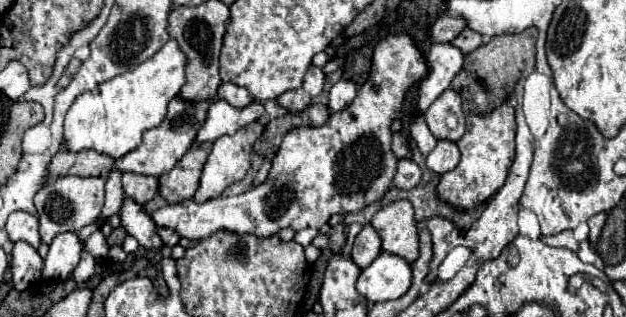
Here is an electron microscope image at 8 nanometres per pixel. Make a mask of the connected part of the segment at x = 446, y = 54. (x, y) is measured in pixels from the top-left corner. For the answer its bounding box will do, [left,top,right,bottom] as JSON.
[419,43,465,113]

